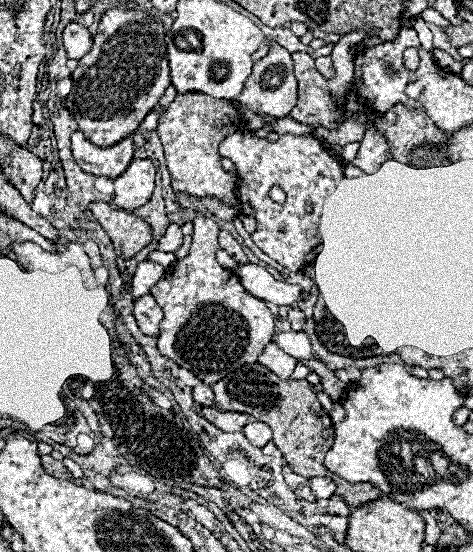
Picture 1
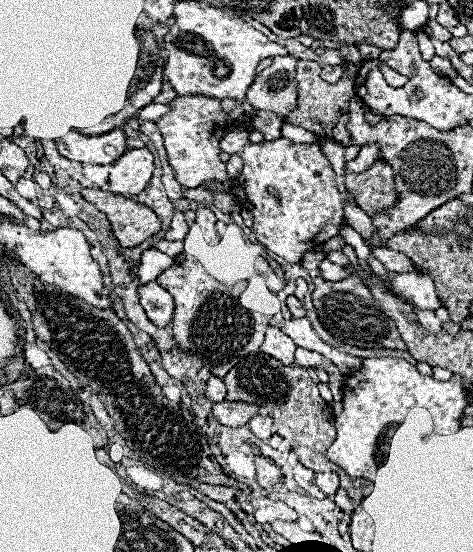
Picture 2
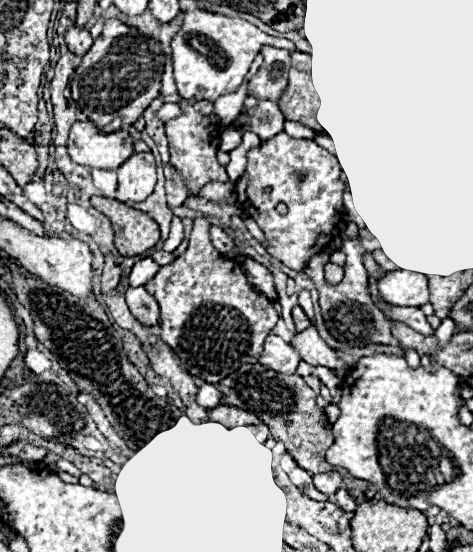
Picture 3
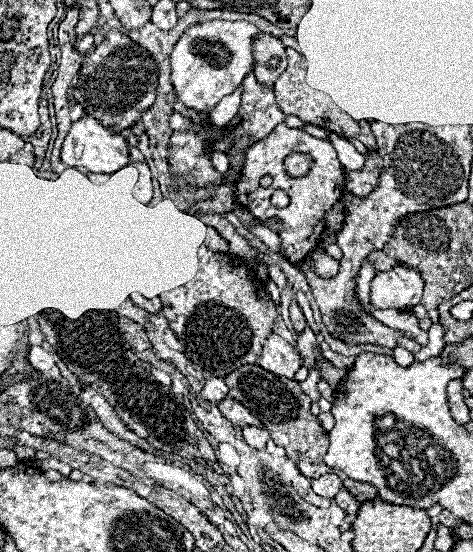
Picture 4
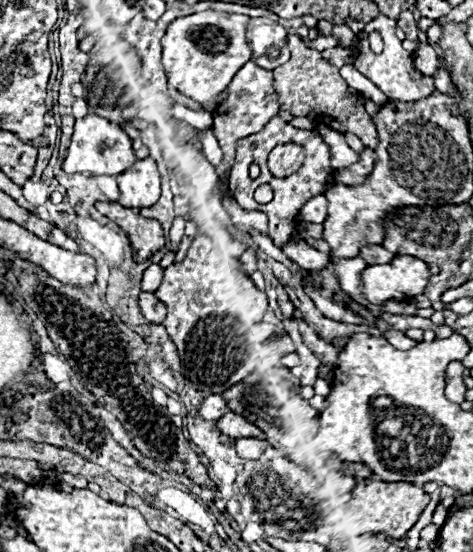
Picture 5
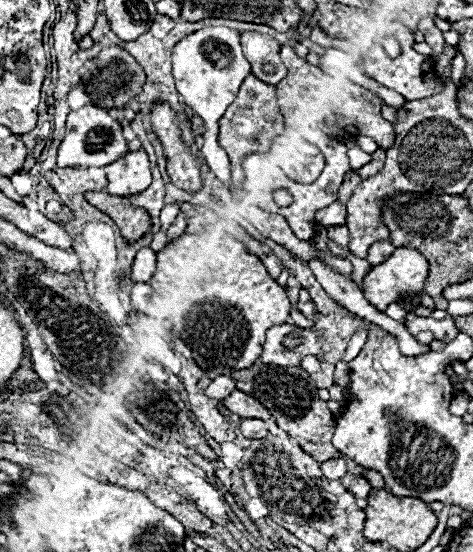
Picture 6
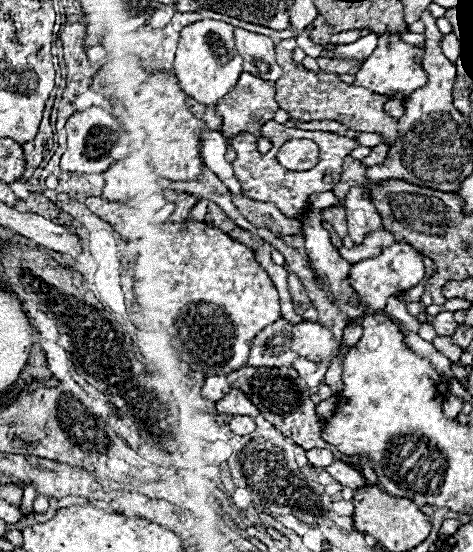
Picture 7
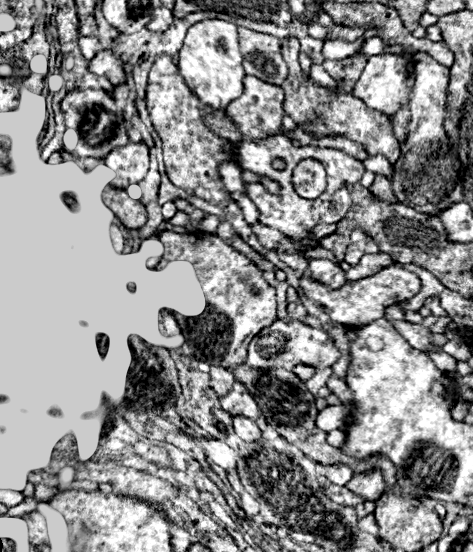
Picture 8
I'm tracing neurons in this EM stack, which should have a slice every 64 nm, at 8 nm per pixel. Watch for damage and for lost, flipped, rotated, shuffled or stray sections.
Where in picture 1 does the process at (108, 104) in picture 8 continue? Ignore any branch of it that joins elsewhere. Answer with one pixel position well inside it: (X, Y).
(109, 163)

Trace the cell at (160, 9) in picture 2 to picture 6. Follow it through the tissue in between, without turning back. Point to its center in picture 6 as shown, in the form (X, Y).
(162, 26)

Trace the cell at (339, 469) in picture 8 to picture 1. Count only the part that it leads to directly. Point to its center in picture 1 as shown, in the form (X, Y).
(323, 487)

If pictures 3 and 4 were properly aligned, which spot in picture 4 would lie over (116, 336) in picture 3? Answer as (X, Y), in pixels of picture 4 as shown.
(119, 330)

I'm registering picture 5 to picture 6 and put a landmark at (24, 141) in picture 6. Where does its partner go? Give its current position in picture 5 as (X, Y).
(32, 144)

